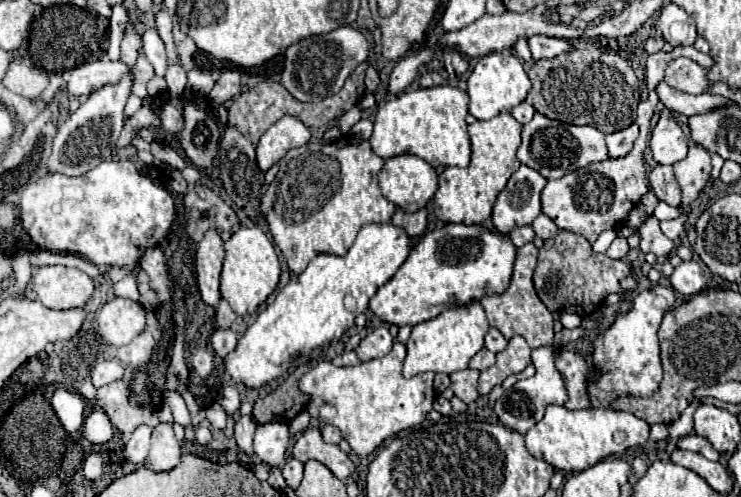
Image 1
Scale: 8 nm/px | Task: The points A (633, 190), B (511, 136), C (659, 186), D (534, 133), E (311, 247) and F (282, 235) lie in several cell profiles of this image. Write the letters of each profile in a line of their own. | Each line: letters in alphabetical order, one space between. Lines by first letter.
A
B
C
D
E F

